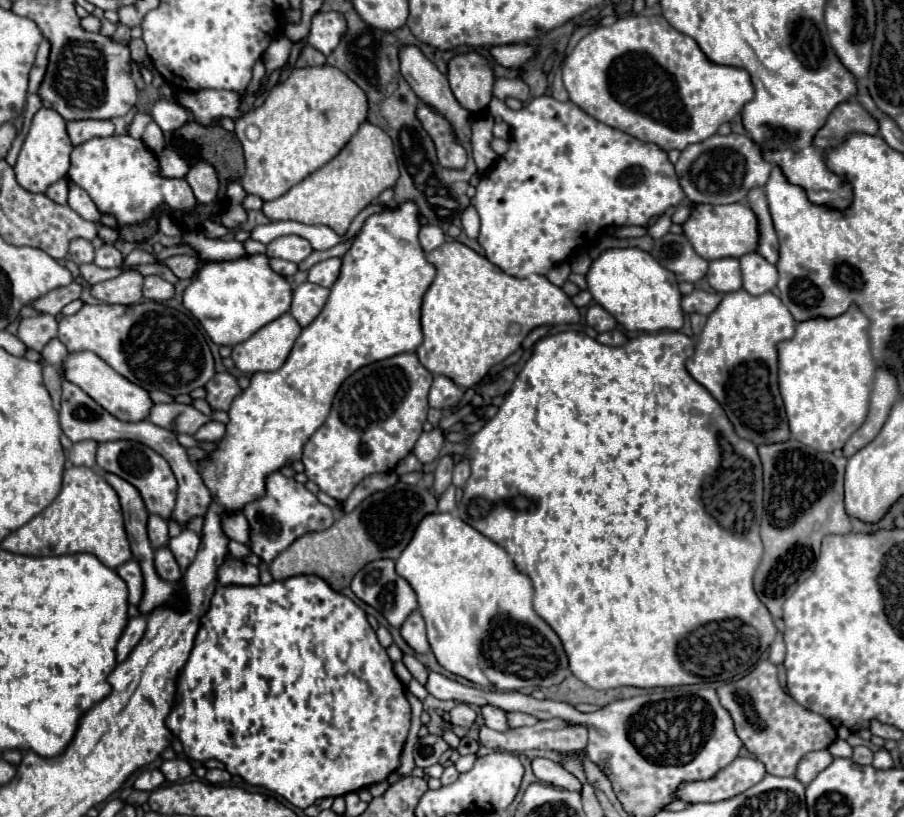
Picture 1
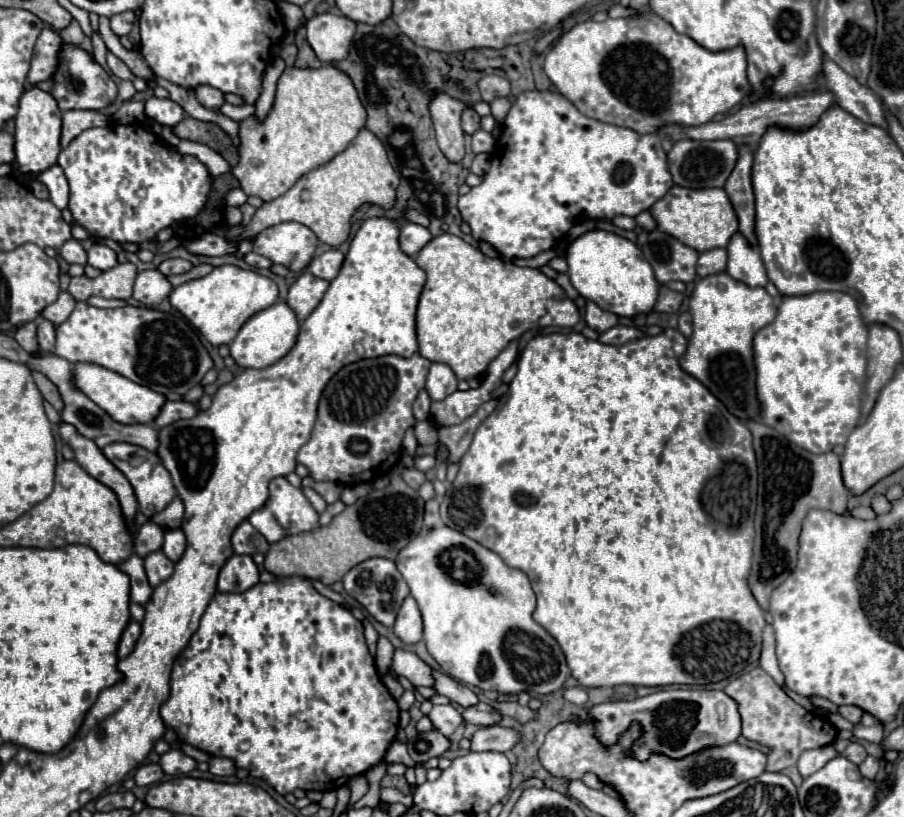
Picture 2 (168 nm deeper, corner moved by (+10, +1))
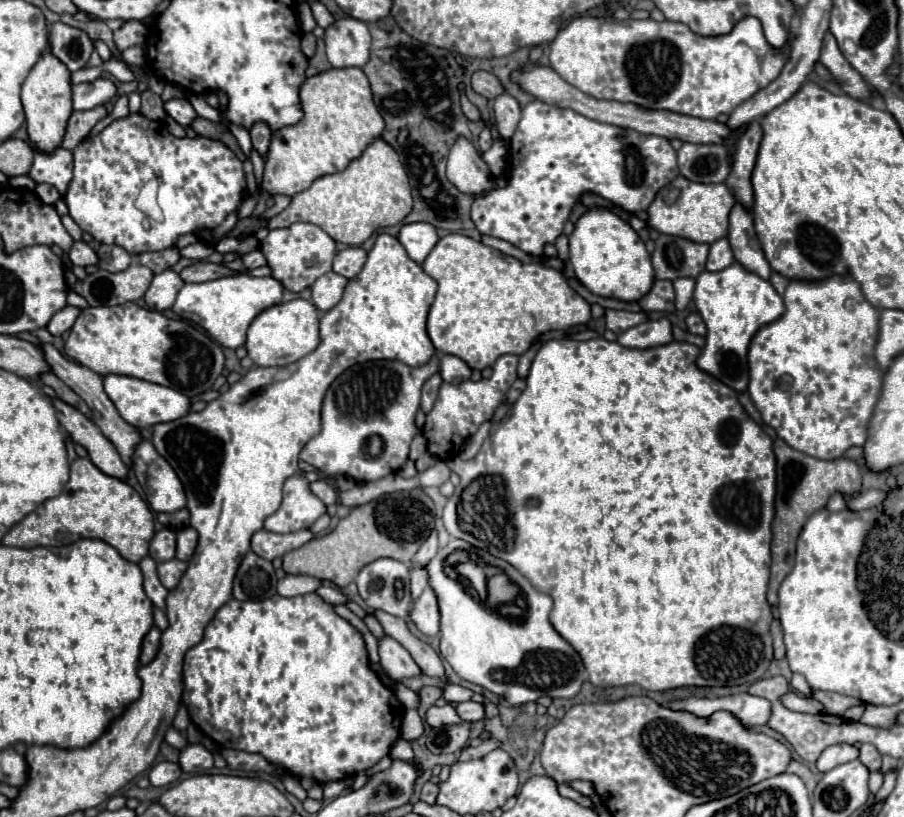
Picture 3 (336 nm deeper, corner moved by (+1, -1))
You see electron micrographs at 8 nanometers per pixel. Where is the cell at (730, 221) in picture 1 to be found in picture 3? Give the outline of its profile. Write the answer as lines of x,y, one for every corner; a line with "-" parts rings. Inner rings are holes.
677,176
671,186
665,186
657,192
655,200
647,208
647,224
655,228
661,234
681,236
693,242
705,242
713,244
715,240
723,238
727,234
729,226
729,210
735,204
735,198
731,190
725,184
701,184
691,182
683,176

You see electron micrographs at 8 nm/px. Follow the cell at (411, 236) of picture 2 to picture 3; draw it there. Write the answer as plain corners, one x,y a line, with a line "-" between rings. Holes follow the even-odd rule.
427,222
403,224
403,228
399,230
399,236
397,238
403,244
403,248
407,250
409,258
415,260
417,264
421,264
427,258
427,254
431,252
431,248
439,240
435,228
433,226
427,226

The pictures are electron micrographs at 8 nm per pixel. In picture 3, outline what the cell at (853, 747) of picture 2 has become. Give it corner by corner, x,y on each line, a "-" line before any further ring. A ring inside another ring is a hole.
861,744
859,750
861,750
859,760
861,760
871,772
881,770
881,754
879,754
879,750
877,750
875,746
871,746
871,744

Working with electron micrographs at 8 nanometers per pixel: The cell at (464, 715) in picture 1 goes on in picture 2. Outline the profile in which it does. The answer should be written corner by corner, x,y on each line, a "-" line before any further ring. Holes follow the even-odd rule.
446,704
446,706
434,706
428,718
432,720
434,728
440,730
446,738
450,738
450,734
464,722
462,714
460,714
452,704

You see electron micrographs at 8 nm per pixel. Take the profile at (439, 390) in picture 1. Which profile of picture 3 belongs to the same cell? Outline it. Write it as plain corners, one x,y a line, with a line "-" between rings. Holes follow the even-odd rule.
441,354
441,378
445,382
463,382
469,380
471,368
457,356
451,354

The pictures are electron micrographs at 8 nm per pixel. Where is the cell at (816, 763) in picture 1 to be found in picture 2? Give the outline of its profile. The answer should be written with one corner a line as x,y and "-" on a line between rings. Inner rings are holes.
822,746
822,748
814,748
814,750
806,750
802,752
802,756
798,758
798,772
802,778
814,774
816,770
820,770
828,760
832,760
836,756
834,746

